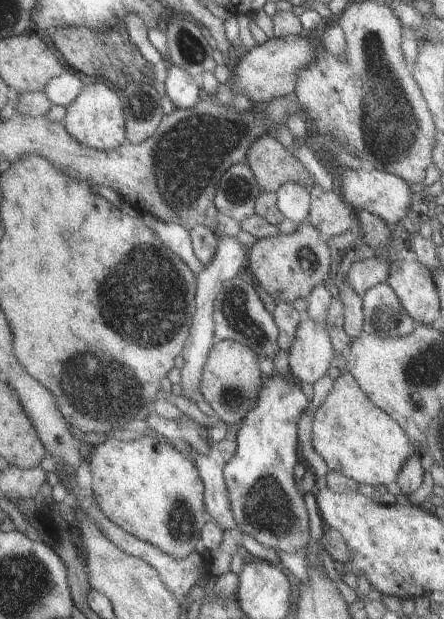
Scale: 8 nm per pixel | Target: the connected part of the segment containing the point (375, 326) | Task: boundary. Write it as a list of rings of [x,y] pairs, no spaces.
[[[385,280],[372,286],[362,296],[362,315],[364,318],[362,331],[382,339],[407,336],[417,325],[403,310],[402,304]]]

